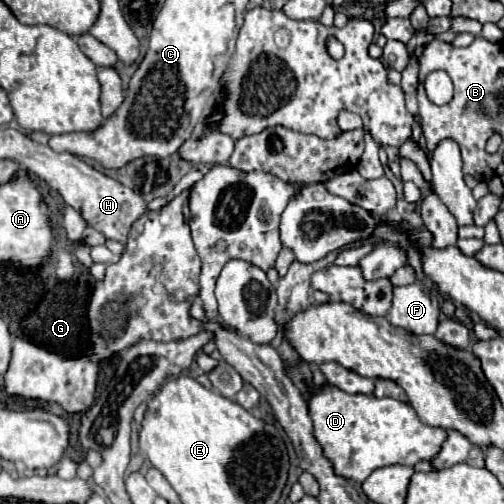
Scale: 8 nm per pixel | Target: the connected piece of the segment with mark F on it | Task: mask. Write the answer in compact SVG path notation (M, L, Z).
M423 283L395 287L393 307L387 313L391 325L409 331L411 335L433 335L439 323L437 295Z

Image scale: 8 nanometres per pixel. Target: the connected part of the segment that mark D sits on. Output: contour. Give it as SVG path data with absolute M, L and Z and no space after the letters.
M325 383L323 387L317 387L317 391L307 399L307 405L309 405L309 417L313 421L313 435L321 445L323 455L333 463L335 473L349 481L361 483L375 469L385 465L415 465L419 461L431 461L431 457L439 453L441 443L447 437L445 429L425 425L409 403L403 403L391 397L377 399L375 395L361 395L361 393L351 395Z

